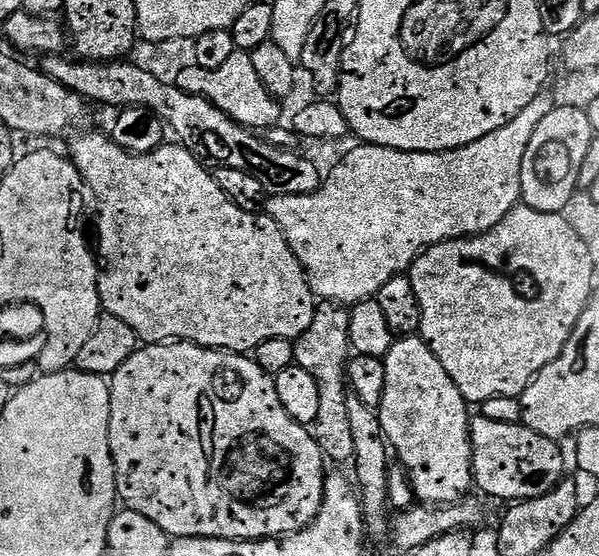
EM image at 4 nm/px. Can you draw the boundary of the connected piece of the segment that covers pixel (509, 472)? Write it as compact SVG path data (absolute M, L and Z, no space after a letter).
M482 414L476 415L471 421L474 487L506 502L541 498L541 494L549 494L565 479L563 452L559 447L556 441L529 430L521 422L493 422Z

